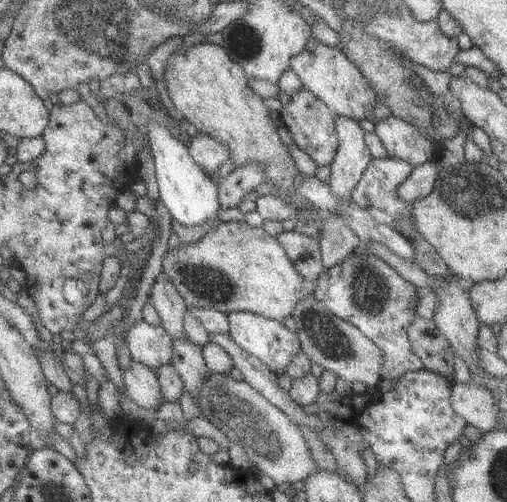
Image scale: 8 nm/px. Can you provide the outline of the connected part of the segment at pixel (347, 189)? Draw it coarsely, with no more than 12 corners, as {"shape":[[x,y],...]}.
{"shape":[[334,113],[338,137],[327,184],[349,205],[373,157],[359,121]]}

